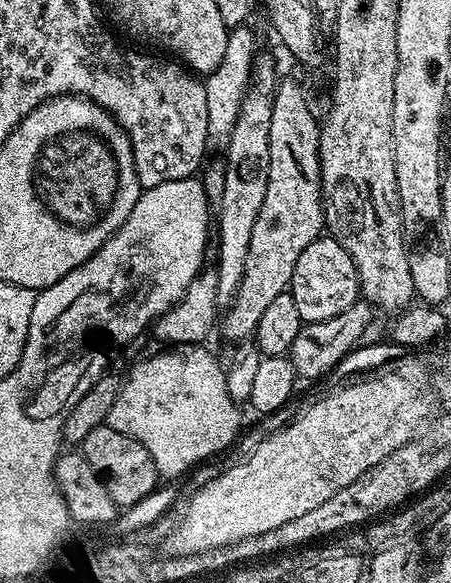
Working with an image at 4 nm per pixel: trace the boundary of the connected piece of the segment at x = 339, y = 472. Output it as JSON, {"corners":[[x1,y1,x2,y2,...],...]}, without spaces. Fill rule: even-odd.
{"corners":[[383,377,383,381,370,378,368,382,355,379,355,389,347,389,347,393,331,397,331,401,323,401,323,405,319,405,319,409,311,409,303,421,279,433,249,459,207,482,205,487,193,494,187,503,184,522,170,534,170,552,184,557,220,549,263,535,265,531,273,531,281,527,281,523,289,523,289,519,301,519,301,515,313,511,313,507,321,507,325,499,333,499,333,495,337,495,341,487,346,487,352,477,365,475,365,471,370,470,367,465,374,467,393,455,393,451,409,443,423,424,423,397,419,397,419,385,415,385,411,377]]}

